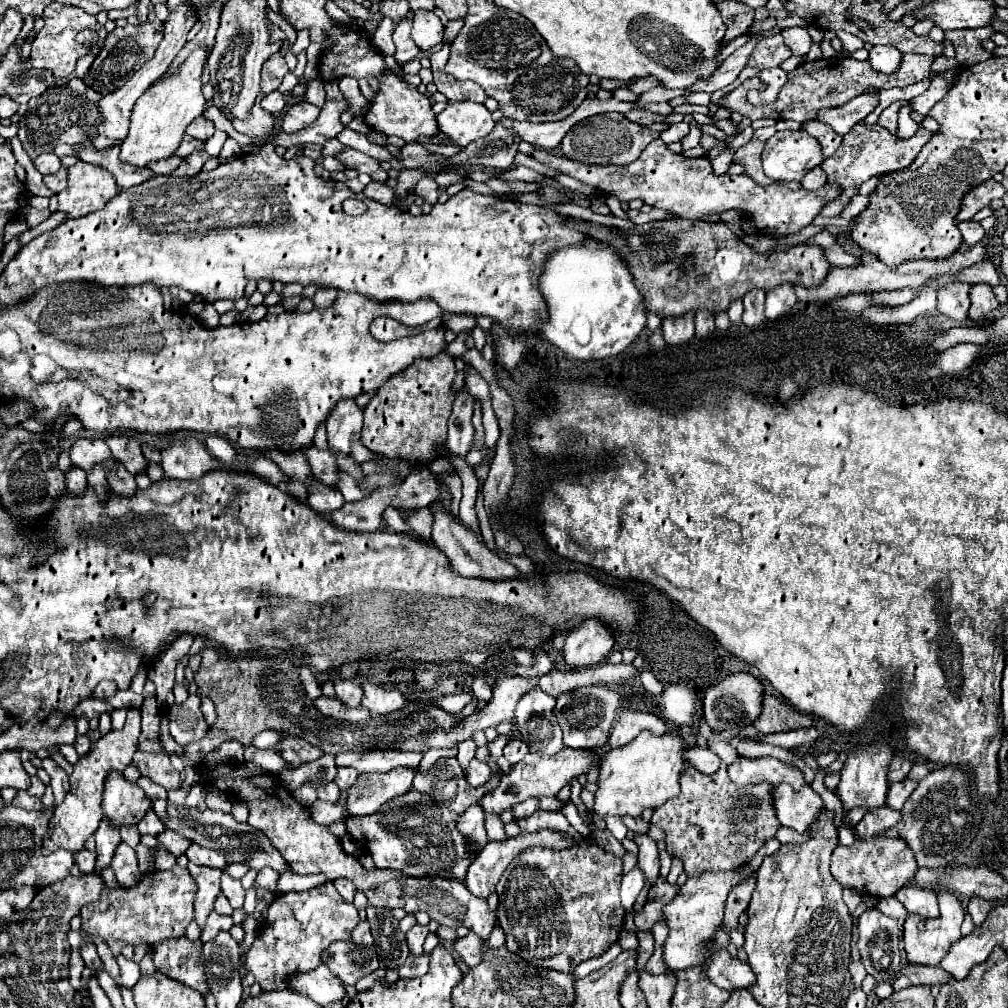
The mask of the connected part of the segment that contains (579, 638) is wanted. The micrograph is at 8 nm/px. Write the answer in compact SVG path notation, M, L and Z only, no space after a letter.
M586 620L576 626L562 648L566 664L572 668L586 668L602 662L614 646L614 636L600 620Z

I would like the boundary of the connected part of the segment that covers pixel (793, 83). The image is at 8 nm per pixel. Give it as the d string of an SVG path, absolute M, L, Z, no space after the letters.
M904 54L902 60L902 68L898 72L894 72L892 76L882 76L880 72L874 72L874 68L870 68L870 62L860 62L854 60L852 56L840 58L834 56L830 60L816 60L816 62L804 62L800 64L796 70L792 70L788 74L788 82L780 88L778 98L774 104L768 106L752 106L746 100L746 94L750 90L766 90L766 86L762 84L762 80L758 78L748 78L746 82L742 82L736 90L732 90L730 94L726 94L724 98L720 98L720 106L724 108L732 108L744 116L750 116L752 120L758 118L774 118L774 120L796 120L796 122L804 122L808 118L816 118L818 110L828 110L828 108L838 108L842 104L846 104L848 100L860 96L862 92L866 92L868 88L894 88L894 86L908 86L908 84L916 84L924 78L928 78L930 74L930 64L934 58L930 56L922 56L922 54Z

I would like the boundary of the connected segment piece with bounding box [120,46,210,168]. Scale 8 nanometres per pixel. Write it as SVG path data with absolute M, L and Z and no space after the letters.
M200 46L196 48L182 64L180 70L158 78L144 96L134 104L134 112L130 116L130 134L120 146L120 158L144 168L146 164L168 158L174 154L174 150L180 146L180 140L184 136L186 126L202 116L206 110L206 98L202 96L202 70L208 62L210 50Z

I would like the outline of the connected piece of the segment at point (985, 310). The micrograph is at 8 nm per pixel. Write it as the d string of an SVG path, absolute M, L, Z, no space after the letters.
M974 286L970 288L970 310L968 310L968 322L970 324L980 324L988 318L992 310L996 310L1000 304L992 292L990 286Z

